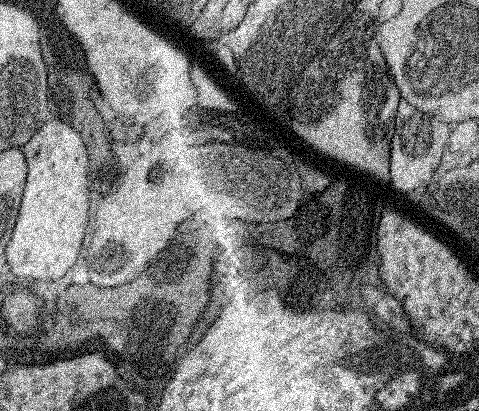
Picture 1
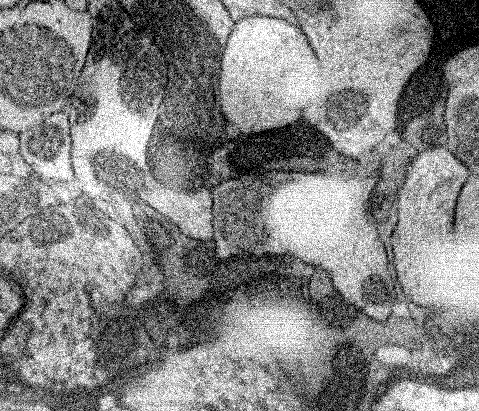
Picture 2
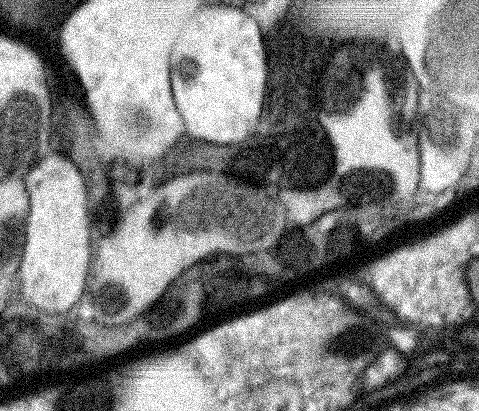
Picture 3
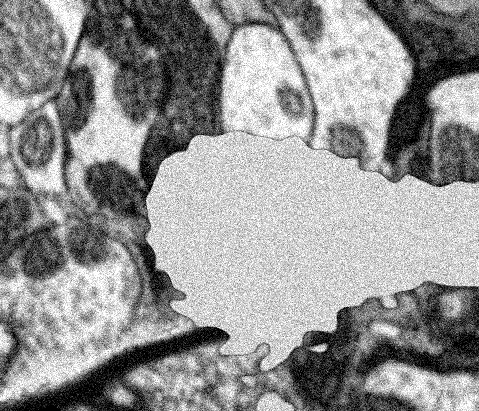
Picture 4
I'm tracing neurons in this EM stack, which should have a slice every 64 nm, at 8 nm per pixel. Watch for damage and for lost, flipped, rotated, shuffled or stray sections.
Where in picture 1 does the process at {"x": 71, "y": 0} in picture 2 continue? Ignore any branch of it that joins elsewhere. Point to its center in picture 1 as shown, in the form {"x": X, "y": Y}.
{"x": 390, "y": 8}

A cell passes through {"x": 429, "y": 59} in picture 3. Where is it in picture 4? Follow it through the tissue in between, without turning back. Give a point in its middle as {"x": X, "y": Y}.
{"x": 10, "y": 42}

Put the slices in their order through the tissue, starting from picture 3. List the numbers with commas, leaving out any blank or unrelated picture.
3, 1, 4, 2

